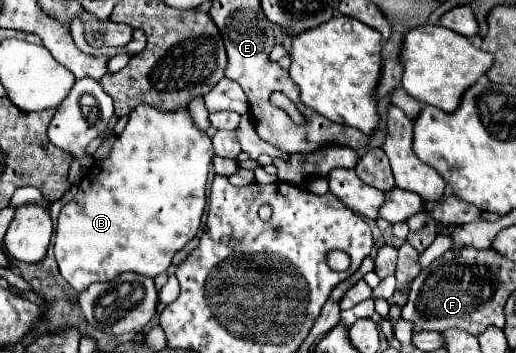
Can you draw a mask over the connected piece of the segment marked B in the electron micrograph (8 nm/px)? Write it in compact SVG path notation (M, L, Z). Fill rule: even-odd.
M139 105L139 107L135 107L129 113L129 121L127 121L125 129L121 131L121 135L115 139L115 143L111 147L111 153L107 155L107 159L103 159L101 163L95 163L85 173L85 177L77 185L77 191L75 191L73 199L59 213L53 251L55 251L55 259L57 259L57 265L59 265L59 271L61 271L63 279L75 291L81 293L91 283L95 283L95 281L113 281L115 277L119 277L125 271L135 271L135 273L147 275L147 277L157 277L159 273L167 271L167 267L171 265L175 253L179 249L183 249L197 235L197 231L199 231L201 215L203 215L203 209L205 209L205 185L207 185L207 175L209 175L209 165L211 165L213 155L215 155L215 151L213 151L213 145L211 145L209 135L203 133L201 129L197 129L197 125L193 123L193 119L189 115L189 109L177 109L175 113L163 113L163 111L153 109L151 105Z

